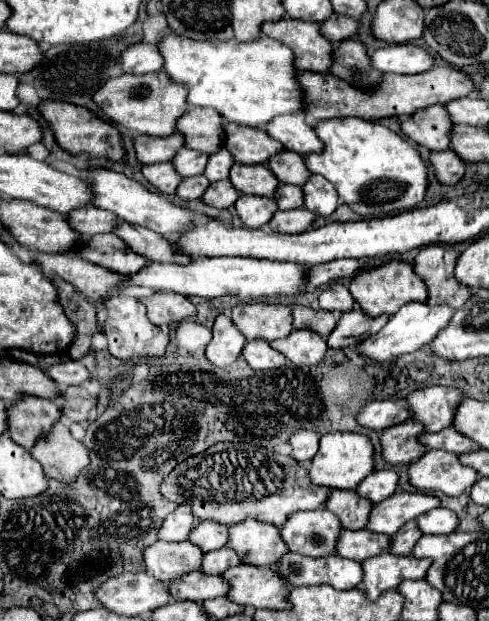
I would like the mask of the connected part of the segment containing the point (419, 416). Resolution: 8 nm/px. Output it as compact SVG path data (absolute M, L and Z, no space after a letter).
M426 387L412 391L404 403L410 409L410 419L424 425L424 431L434 433L452 425L454 409L464 399L454 387Z

